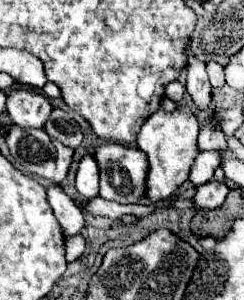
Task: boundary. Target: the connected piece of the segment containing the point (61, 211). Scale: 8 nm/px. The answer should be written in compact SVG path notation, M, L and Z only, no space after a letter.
M59 185L47 187L47 201L49 201L57 221L61 223L65 237L81 233L81 229L85 225L81 207L63 191L63 187L59 187Z

